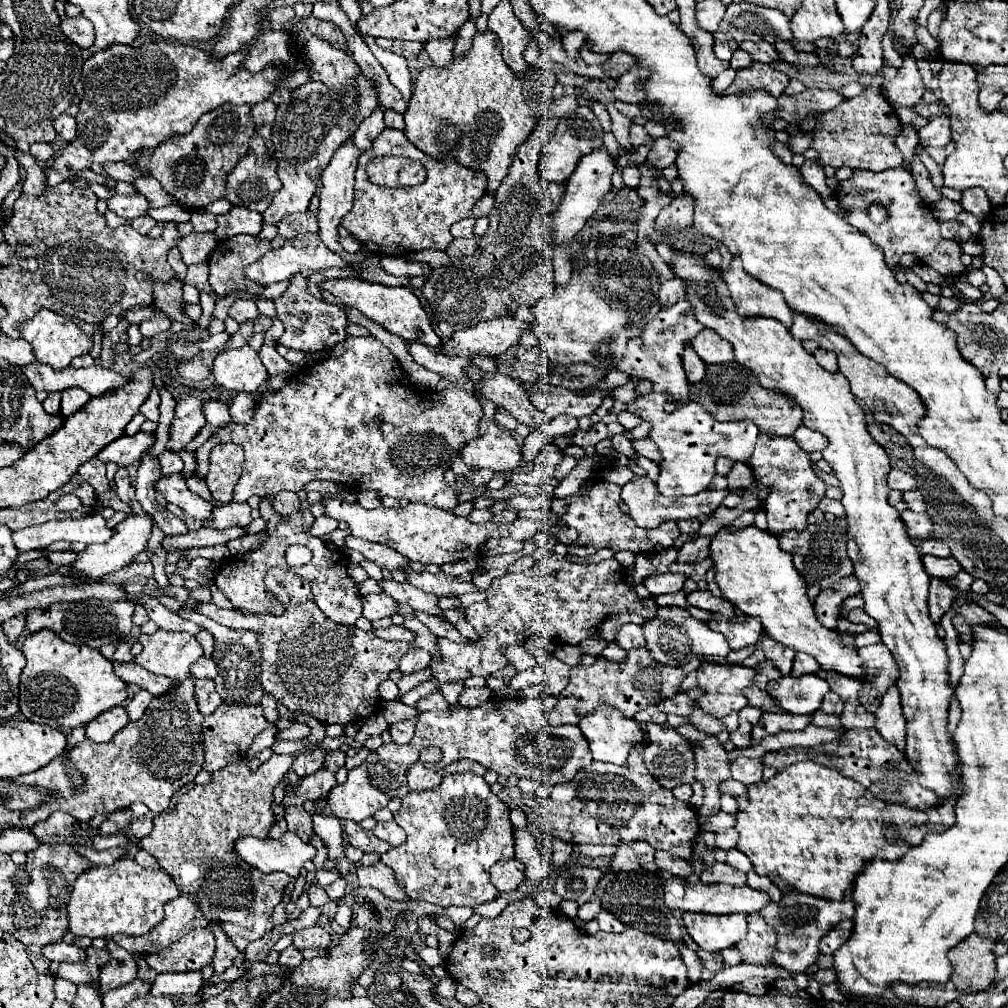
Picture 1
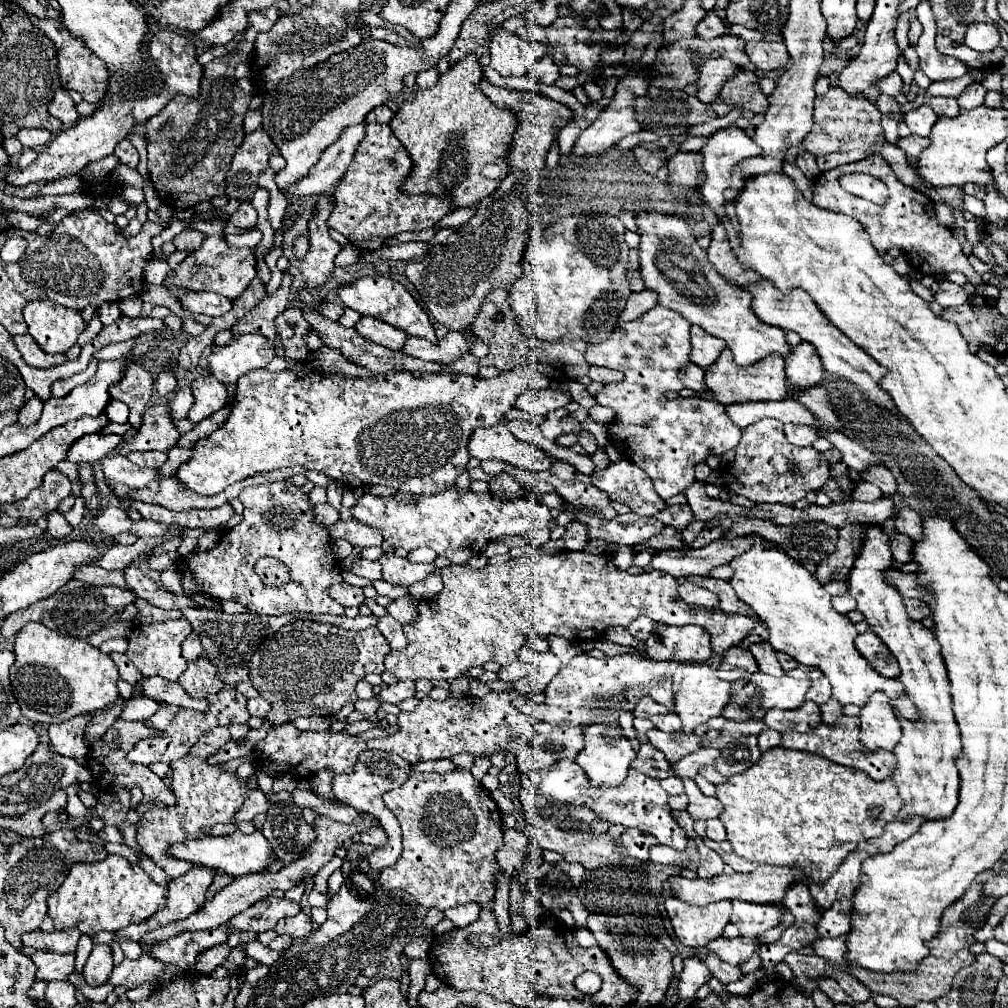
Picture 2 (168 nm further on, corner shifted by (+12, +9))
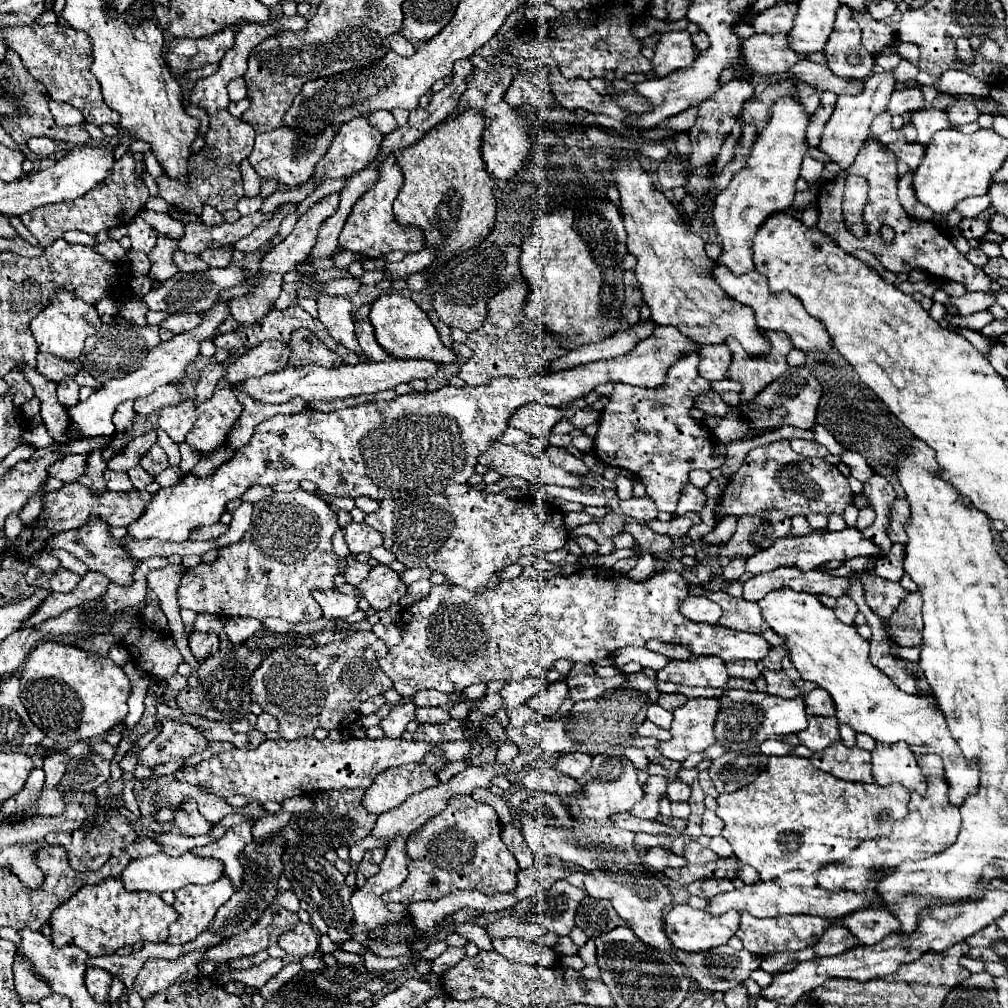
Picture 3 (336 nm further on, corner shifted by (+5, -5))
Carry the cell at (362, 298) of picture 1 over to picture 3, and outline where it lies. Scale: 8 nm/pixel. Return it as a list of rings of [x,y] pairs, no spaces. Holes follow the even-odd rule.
[[[384,293],[372,303],[370,311],[370,323],[374,327],[374,337],[378,339],[380,347],[390,353],[396,359],[426,359],[434,363],[454,363],[456,355],[452,349],[448,349],[440,337],[434,325],[430,323],[428,315],[408,297],[398,293]]]

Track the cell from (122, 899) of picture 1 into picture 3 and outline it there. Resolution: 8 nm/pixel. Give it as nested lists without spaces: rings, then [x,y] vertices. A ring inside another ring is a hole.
[[[104,879],[98,885],[84,885],[66,903],[52,911],[52,945],[64,947],[68,943],[74,943],[88,955],[110,955],[120,947],[132,947],[146,941],[166,941],[168,927],[176,919],[178,913],[174,907],[166,905],[160,895],[124,891],[120,879]]]

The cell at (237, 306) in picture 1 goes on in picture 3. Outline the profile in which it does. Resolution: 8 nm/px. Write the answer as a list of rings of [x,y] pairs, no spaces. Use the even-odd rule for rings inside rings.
[[[188,313],[188,315],[170,315],[170,317],[166,317],[160,323],[160,327],[162,329],[168,329],[172,333],[184,333],[184,331],[194,329],[198,323],[200,323],[200,315]]]

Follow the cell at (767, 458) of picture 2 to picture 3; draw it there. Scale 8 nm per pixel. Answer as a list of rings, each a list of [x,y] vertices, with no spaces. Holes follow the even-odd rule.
[[[782,439],[764,447],[756,447],[746,455],[742,467],[728,481],[716,505],[714,519],[720,523],[726,515],[740,517],[744,513],[756,513],[762,509],[778,509],[788,517],[808,513],[842,515],[852,503],[852,497],[854,493],[848,485],[848,479],[834,465],[828,465],[824,459],[802,457],[792,451],[786,439]]]

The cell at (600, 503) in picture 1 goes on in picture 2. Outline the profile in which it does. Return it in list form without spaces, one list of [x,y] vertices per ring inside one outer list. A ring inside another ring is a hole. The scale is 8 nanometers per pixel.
[[[563,501],[561,511],[575,515],[575,521],[587,527],[587,539],[605,539],[605,541],[611,541],[611,543],[617,543],[617,545],[629,545],[629,547],[633,547],[633,545],[641,545],[641,543],[649,541],[653,535],[661,533],[663,527],[665,527],[665,525],[663,525],[661,521],[657,521],[655,517],[615,515],[613,519],[605,519],[605,517],[603,517],[599,511],[595,511],[595,509],[587,509],[587,507],[577,509],[577,507],[573,507],[573,505],[567,503],[567,501]]]

